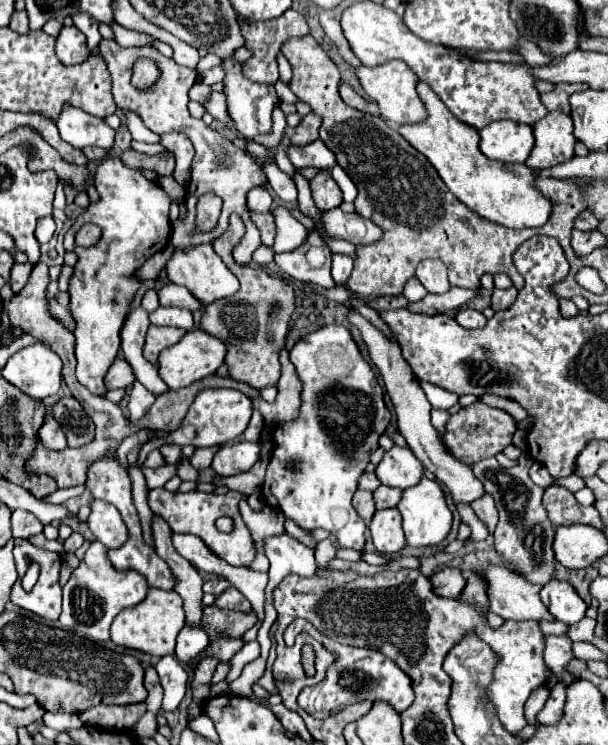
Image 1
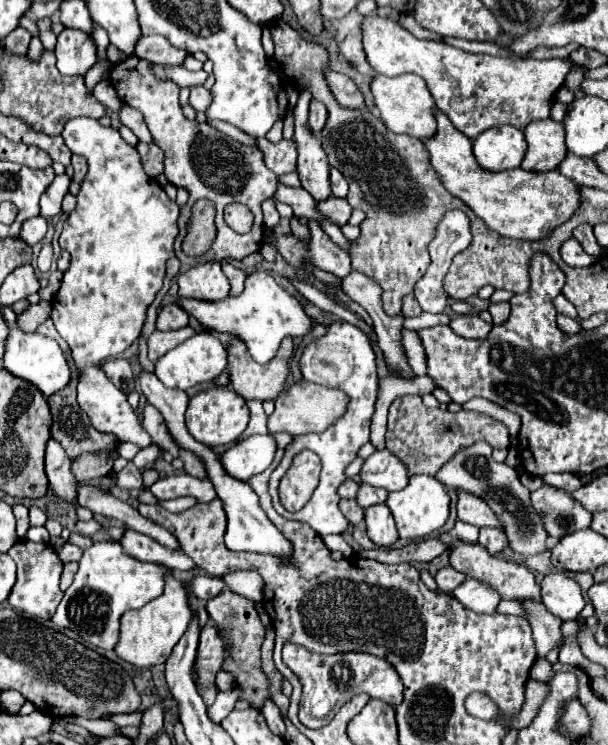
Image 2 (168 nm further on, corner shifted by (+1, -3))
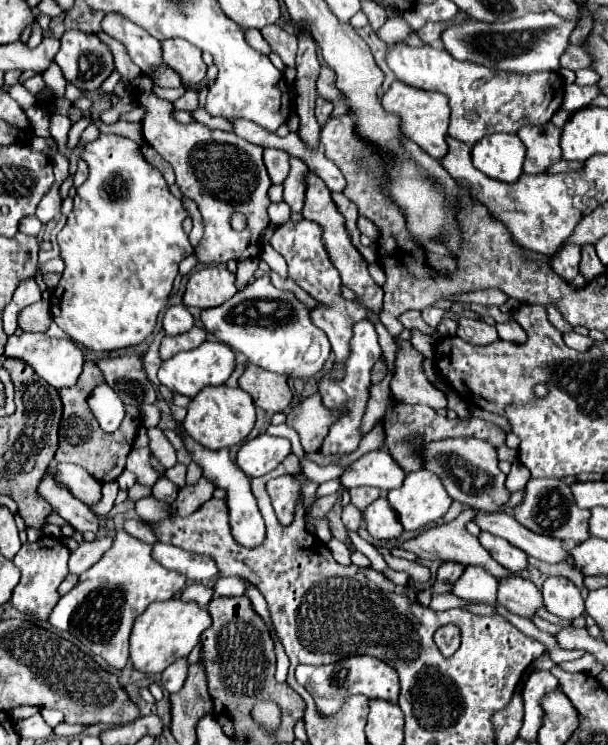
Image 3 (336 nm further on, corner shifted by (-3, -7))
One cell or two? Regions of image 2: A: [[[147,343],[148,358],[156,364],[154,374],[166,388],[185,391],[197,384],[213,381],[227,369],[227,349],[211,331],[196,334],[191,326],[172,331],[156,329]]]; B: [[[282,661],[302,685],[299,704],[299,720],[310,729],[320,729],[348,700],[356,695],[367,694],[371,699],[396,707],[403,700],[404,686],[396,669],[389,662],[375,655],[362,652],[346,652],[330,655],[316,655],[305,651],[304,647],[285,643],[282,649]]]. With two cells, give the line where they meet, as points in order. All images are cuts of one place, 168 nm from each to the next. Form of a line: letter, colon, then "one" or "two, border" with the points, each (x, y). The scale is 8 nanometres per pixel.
A: two, border (195, 334), (172, 347), (154, 361)
B: one

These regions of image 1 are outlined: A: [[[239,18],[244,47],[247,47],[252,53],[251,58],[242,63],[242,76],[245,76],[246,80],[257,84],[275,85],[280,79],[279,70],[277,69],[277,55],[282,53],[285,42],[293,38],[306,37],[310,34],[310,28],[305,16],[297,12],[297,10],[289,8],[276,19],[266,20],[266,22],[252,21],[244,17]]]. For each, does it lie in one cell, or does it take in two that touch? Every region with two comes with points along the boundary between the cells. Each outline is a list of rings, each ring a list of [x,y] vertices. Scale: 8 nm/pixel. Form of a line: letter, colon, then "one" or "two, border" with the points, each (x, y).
A: one

